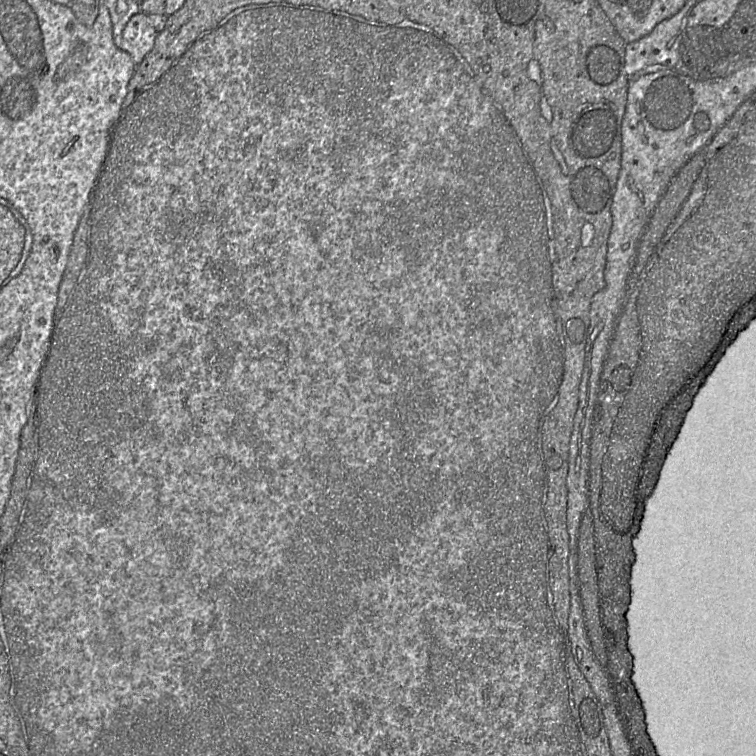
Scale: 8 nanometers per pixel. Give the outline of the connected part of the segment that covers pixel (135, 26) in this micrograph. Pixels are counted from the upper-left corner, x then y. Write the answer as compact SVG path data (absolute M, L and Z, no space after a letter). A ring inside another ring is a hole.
M139 12L130 18L123 30L123 50L136 65L140 64L153 48L157 34L148 15Z

